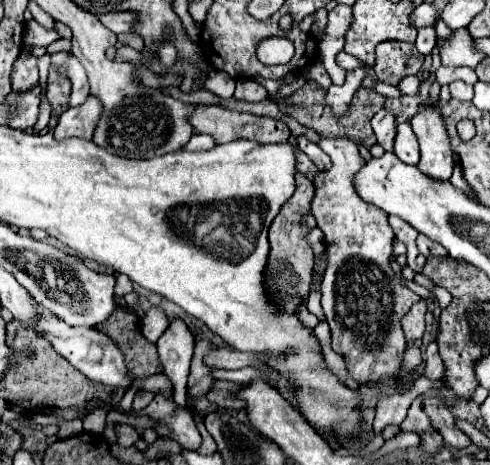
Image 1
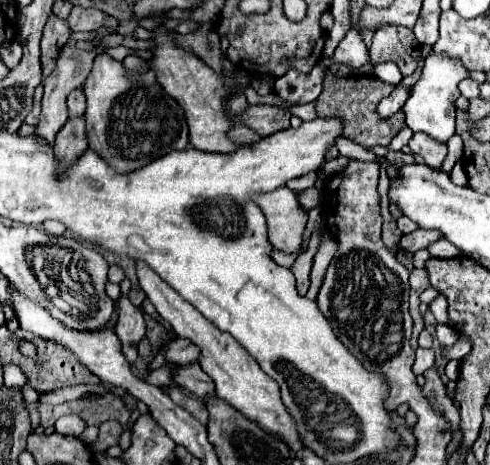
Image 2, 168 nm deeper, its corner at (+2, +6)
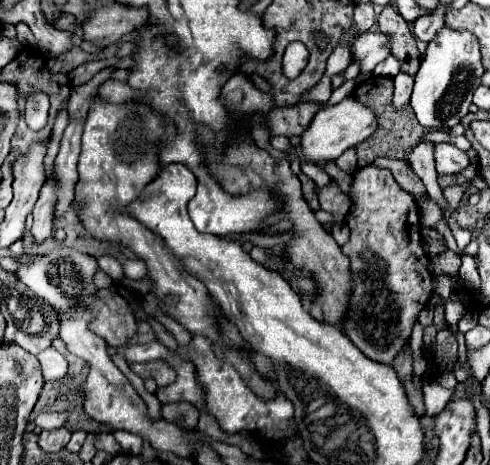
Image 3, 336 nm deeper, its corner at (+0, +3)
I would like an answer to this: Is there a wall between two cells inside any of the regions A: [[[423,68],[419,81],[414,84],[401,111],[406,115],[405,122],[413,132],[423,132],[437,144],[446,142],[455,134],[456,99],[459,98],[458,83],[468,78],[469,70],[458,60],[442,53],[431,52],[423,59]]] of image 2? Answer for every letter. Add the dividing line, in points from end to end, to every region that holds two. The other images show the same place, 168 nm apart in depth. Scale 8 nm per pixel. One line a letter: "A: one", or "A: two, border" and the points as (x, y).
A: one

